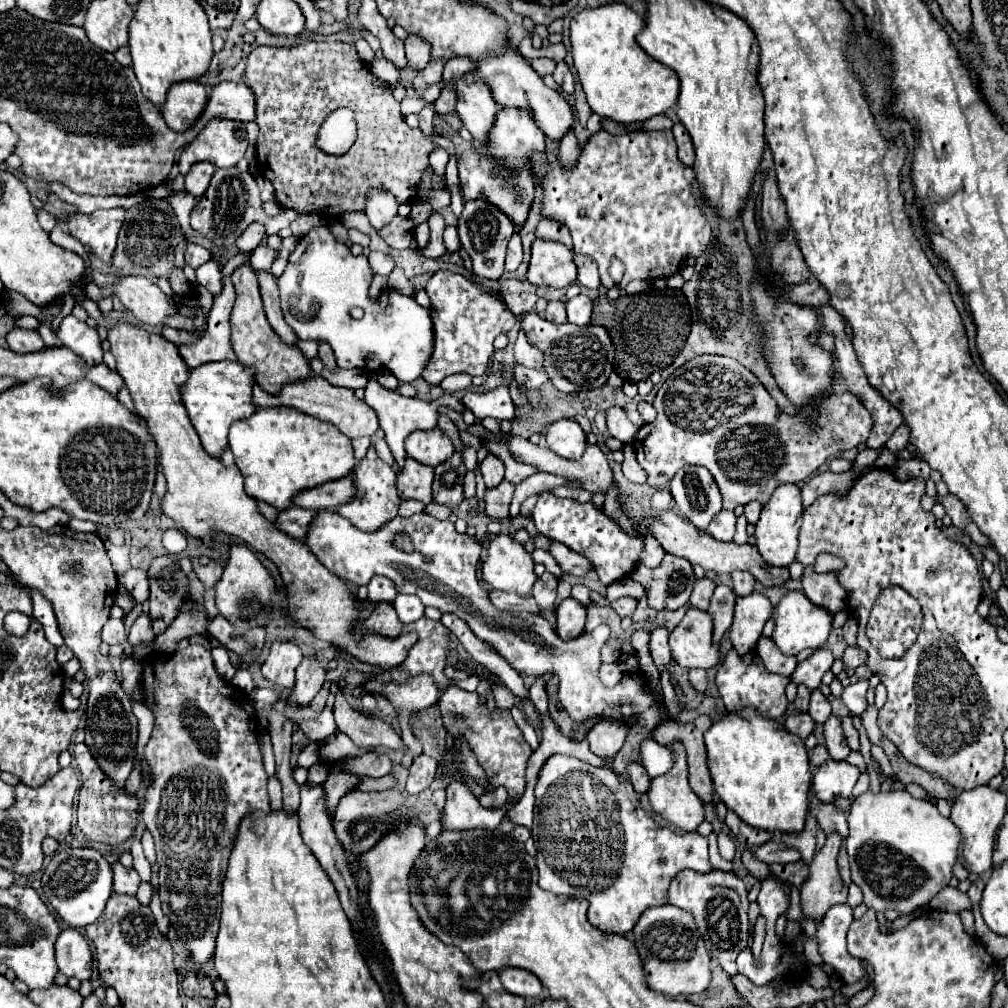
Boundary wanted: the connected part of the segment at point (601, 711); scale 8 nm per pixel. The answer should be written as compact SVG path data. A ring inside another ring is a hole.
M321 510L309 524L305 544L327 570L347 584L367 586L373 576L391 578L401 594L415 594L425 606L435 606L443 614L451 612L465 620L475 636L491 644L517 672L535 678L545 674L559 676L559 702L573 722L607 718L635 722L645 732L651 732L661 724L663 708L665 714L669 714L663 696L649 686L647 676L641 672L625 672L623 680L613 688L605 688L599 682L597 670L601 664L601 646L609 640L607 626L599 626L589 634L583 632L571 642L563 642L541 614L497 610L475 576L481 544L475 538L459 534L451 520L435 520L429 514L415 514L411 518L395 516L379 530L363 532L337 512ZM393 532L409 532L415 550L405 554L393 548Z

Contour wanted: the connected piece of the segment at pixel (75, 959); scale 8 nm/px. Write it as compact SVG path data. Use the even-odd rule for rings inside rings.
M63 930L55 942L57 968L65 976L75 976L79 980L91 978L93 954L85 936L77 930Z

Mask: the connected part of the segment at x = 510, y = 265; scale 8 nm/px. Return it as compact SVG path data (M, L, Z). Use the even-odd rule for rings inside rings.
M515 232L509 240L509 246L507 246L507 260L505 260L505 270L507 272L513 272L517 270L517 266L521 264L523 260L523 250L521 250L521 236Z

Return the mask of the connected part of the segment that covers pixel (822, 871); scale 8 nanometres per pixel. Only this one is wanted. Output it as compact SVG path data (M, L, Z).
M839 832L827 834L825 846L819 848L809 862L809 876L801 886L801 910L805 918L819 920L831 906L847 902L847 890L841 886L835 890L835 884L841 884L837 872L837 854L843 844Z

